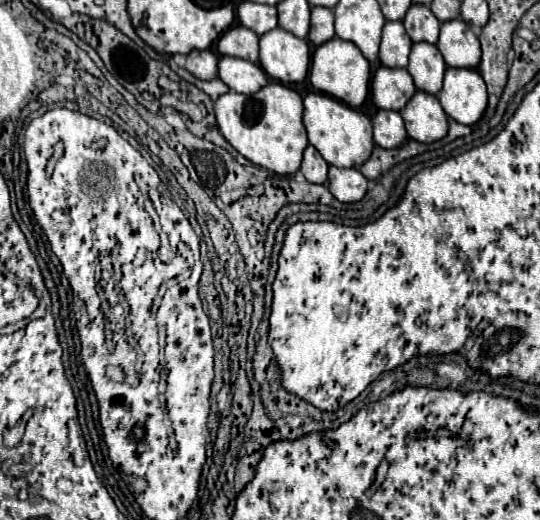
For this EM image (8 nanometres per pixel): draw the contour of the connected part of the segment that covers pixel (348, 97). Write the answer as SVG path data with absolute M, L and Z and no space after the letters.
M334 36L334 38L330 38L324 44L320 44L314 50L314 54L312 54L312 66L310 66L310 84L316 90L320 90L324 94L330 94L330 96L334 96L338 100L342 100L348 106L358 108L366 100L366 96L368 96L370 64L362 56L362 52L358 50L356 44Z

